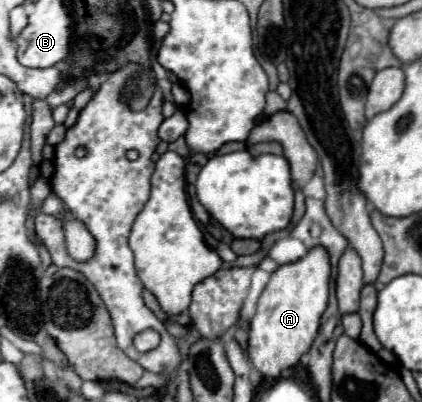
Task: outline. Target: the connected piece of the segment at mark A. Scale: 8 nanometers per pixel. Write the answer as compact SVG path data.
M322 247L310 249L300 261L282 265L272 273L258 299L256 315L250 321L246 351L264 379L278 379L282 371L298 365L300 357L310 349L320 327L320 317L328 305L328 281L330 261Z

